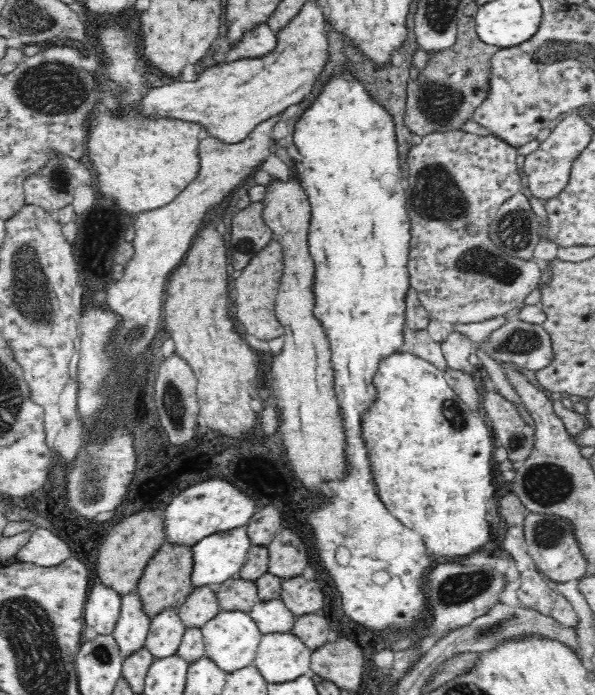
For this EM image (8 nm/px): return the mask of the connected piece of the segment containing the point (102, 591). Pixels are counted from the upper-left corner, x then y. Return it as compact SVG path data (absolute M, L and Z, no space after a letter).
M95 583L85 604L85 624L100 636L110 636L118 624L121 608L122 599L117 592Z

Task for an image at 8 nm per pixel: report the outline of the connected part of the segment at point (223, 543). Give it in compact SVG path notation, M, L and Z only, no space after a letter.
M245 526L217 532L197 542L191 547L193 562L191 583L193 588L215 587L228 580L240 578L240 570L244 567L250 545Z

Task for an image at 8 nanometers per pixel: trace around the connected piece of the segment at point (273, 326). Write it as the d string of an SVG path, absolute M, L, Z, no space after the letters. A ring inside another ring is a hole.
M273 239L262 252L258 252L250 260L244 270L241 270L241 275L231 282L231 285L236 289L236 300L231 302L229 309L237 329L241 331L241 335L250 334L258 340L270 342L270 340L280 338L282 334L285 334L283 326L275 315L276 297L279 292L279 282L281 281L283 268L282 245Z

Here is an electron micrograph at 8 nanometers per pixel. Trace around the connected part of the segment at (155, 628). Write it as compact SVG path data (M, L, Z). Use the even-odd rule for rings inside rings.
M164 611L151 620L145 648L154 659L168 659L177 654L185 632L178 611Z

